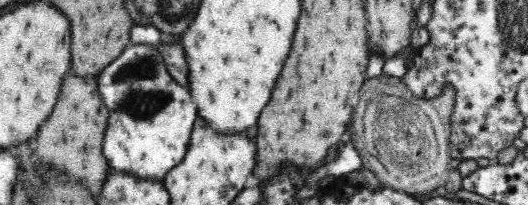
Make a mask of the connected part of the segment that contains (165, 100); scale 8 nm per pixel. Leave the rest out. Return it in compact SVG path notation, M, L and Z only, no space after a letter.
M131 43L100 72L98 90L108 106L109 117L103 140L103 153L114 170L144 180L163 181L164 176L185 156L198 110L190 98L188 86L178 84L166 70L158 46Z

